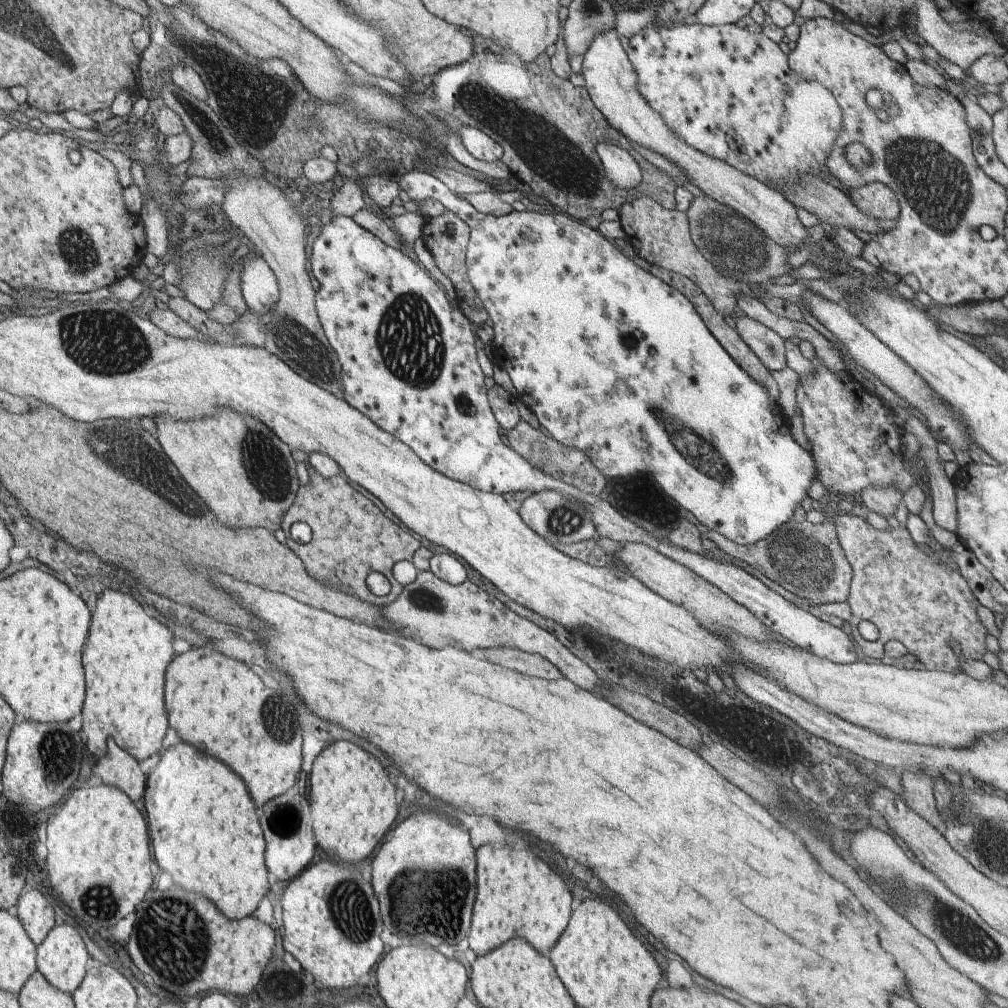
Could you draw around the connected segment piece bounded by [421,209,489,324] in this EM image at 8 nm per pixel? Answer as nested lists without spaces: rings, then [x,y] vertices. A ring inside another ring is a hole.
[[[446,209],[442,216],[426,220],[421,232],[421,238],[438,268],[452,281],[457,294],[456,302],[459,309],[474,324],[482,324],[488,320],[489,314],[482,308],[482,302],[480,302],[478,295],[475,294],[473,284],[468,280],[469,274],[466,274],[466,264],[464,264],[464,260],[467,259],[466,246],[468,246],[468,238],[470,238],[471,233],[472,228],[468,228],[468,224],[458,214]],[[478,308],[482,308],[482,310],[478,310]]]

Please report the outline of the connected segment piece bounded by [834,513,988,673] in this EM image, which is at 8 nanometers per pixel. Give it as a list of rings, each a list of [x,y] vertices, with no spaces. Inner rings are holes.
[[[848,513],[838,515],[834,525],[840,546],[844,549],[845,557],[853,570],[851,589],[847,598],[851,608],[847,633],[866,657],[880,660],[885,656],[885,644],[888,641],[901,642],[907,652],[913,654],[928,670],[958,673],[961,668],[948,644],[949,640],[954,640],[961,645],[962,658],[982,659],[987,651],[985,638],[988,633],[976,615],[979,602],[958,570],[950,570],[941,563],[941,558],[949,554],[949,548],[944,548],[943,554],[923,553],[906,528],[889,527],[886,531],[880,531],[872,528],[863,517]],[[862,620],[870,620],[876,624],[880,632],[877,640],[867,641],[860,635],[858,623]]]

